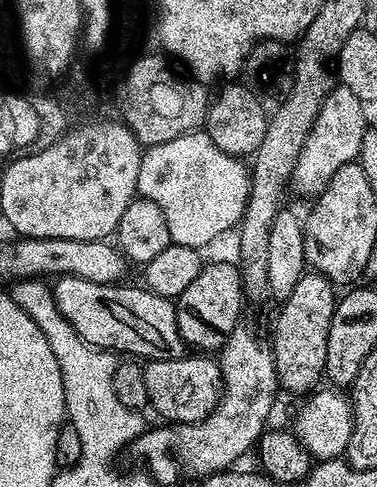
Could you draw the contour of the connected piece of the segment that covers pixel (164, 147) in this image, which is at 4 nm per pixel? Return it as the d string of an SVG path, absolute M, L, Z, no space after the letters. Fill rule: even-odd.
M206 130L190 131L173 141L153 145L142 152L141 169L137 173L138 194L153 201L165 213L169 224L169 237L177 245L189 245L206 249L214 239L219 239L227 230L238 228L251 196L251 173L242 158L225 153L207 136Z

